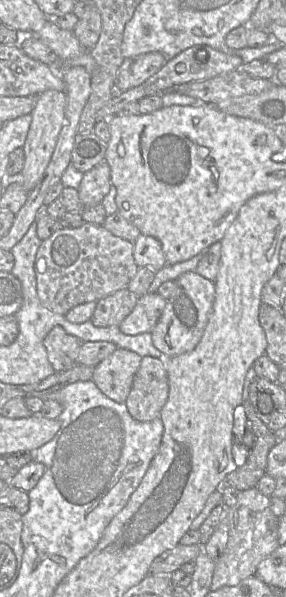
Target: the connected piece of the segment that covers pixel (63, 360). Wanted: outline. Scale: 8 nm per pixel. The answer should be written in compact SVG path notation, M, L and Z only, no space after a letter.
M61 326L53 327L44 339L48 360L55 371L65 371L78 365L81 341Z

